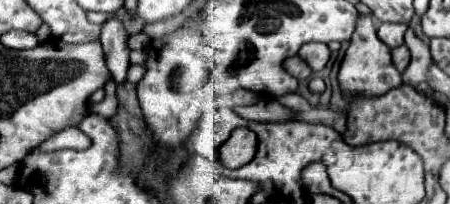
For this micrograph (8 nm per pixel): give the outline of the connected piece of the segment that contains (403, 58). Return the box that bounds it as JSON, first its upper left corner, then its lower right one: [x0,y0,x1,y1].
[393,44,411,72]

